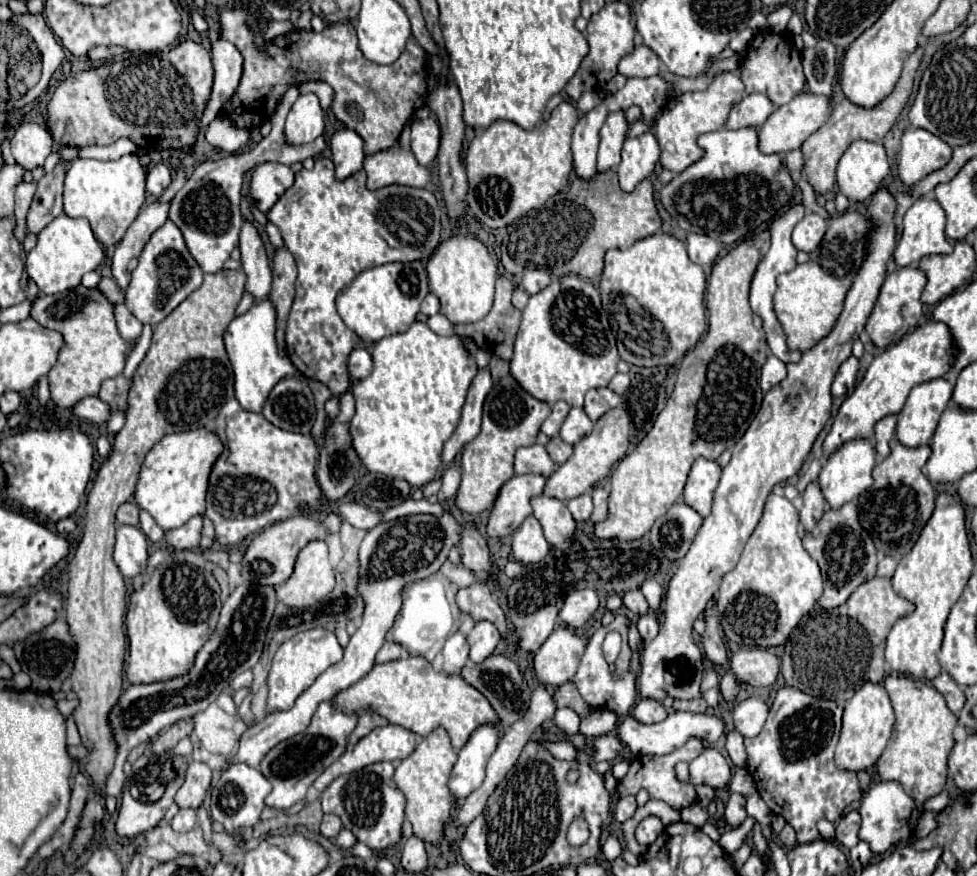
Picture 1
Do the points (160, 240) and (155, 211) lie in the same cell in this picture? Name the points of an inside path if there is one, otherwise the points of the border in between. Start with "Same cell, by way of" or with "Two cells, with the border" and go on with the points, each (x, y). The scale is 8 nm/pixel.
Two cells, with the border (126, 290), (131, 282), (131, 273), (135, 269), (139, 255), (143, 252), (147, 241), (159, 227), (162, 227), (167, 222), (168, 218)

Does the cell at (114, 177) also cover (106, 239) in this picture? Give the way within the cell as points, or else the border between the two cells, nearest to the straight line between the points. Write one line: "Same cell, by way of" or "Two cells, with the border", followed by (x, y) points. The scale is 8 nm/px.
Same cell, by way of (112, 208)

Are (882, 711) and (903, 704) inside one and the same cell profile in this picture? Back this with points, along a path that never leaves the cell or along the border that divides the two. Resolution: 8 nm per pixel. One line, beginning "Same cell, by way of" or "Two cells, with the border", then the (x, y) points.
Two cells, with the border (876, 765), (887, 743), (890, 742), (896, 721), (893, 706), (883, 682)

